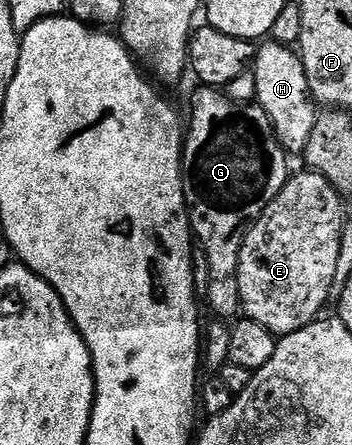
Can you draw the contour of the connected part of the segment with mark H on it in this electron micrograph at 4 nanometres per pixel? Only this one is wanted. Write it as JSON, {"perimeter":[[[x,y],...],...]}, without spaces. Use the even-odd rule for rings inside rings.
{"perimeter":[[[272,40],[262,41],[257,46],[257,57],[253,59],[251,73],[255,76],[256,105],[267,112],[279,144],[290,156],[304,155],[307,140],[311,140],[311,132],[317,123],[319,110],[313,93],[309,90],[307,72],[301,63],[300,53],[291,46]]]}

